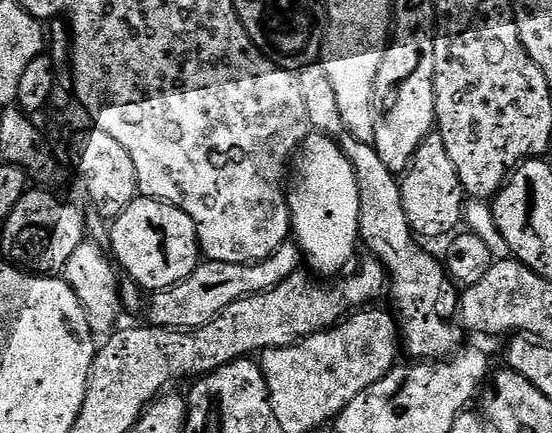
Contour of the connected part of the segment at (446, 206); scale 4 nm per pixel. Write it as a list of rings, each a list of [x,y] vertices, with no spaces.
[[[433,130],[422,142],[412,165],[403,173],[400,189],[402,210],[406,210],[406,218],[417,237],[425,241],[436,240],[439,236],[448,238],[461,227],[465,219],[466,193],[458,178],[458,170],[454,170],[454,162],[450,162],[450,153],[439,131]]]

